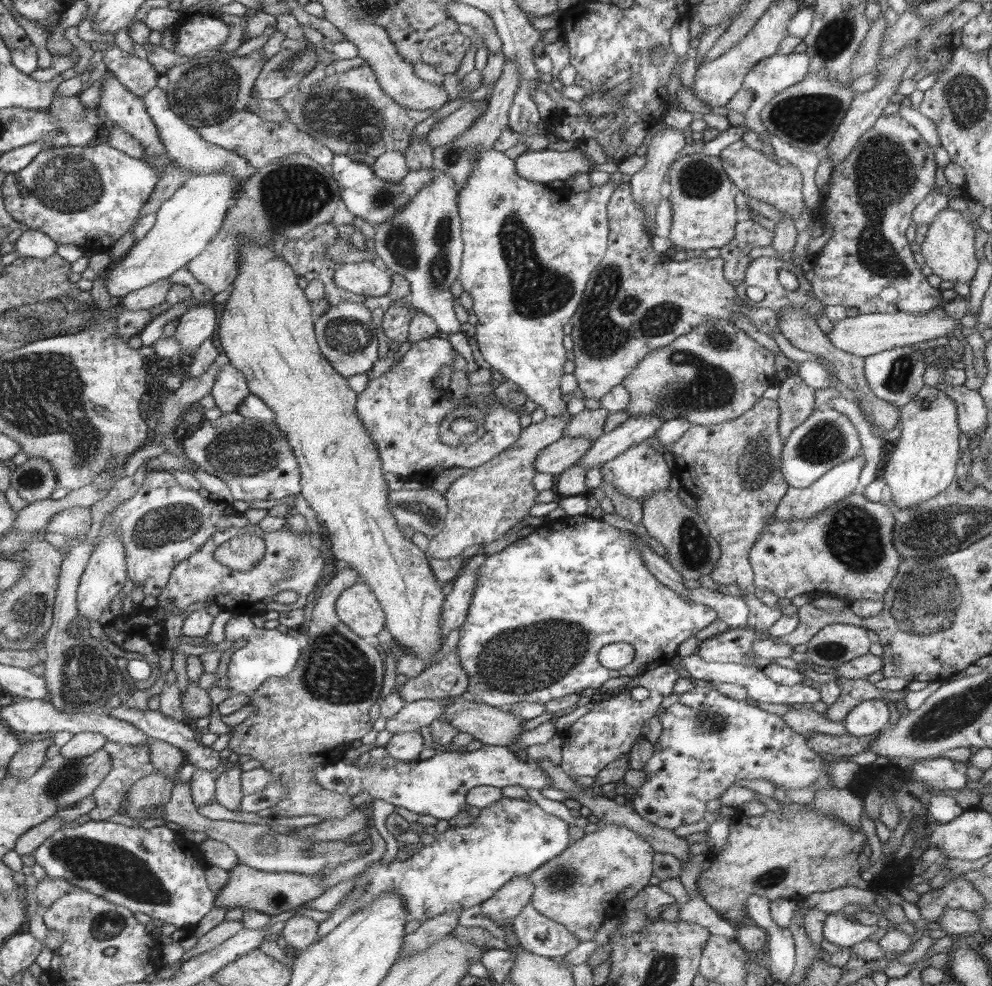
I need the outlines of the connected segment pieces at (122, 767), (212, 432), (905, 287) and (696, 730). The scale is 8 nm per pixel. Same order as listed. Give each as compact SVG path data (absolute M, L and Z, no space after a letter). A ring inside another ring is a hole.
M107 741L103 749L111 755L113 768L107 774L107 777L104 778L103 784L93 794L96 808L90 810L88 816L94 821L106 821L111 816L118 815L118 810L122 807L122 802L124 802L130 786L155 770L151 763L150 746L148 744L141 744L140 746L120 746L115 744L115 742Z
M236 411L223 414L216 420L204 419L202 425L193 428L180 440L186 456L196 463L201 470L212 476L218 476L226 482L234 500L280 500L286 496L298 495L300 492L300 473L302 469L296 464L295 452L286 434L274 422L260 422L255 418L244 418Z
M896 114L891 116L881 115L878 121L874 123L857 142L857 145L846 155L842 162L834 166L831 172L831 179L827 182L828 193L822 196L822 220L817 221L817 225L830 224L832 227L832 236L820 252L812 256L812 275L810 281L812 283L812 293L820 303L826 306L843 306L846 309L856 308L861 314L897 314L907 313L912 315L924 315L940 306L942 293L940 288L932 287L926 280L927 277L921 271L921 267L914 260L914 255L910 249L911 243L906 239L906 230L911 223L912 211L920 204L924 197L931 191L931 186L936 182L936 162L934 161L934 152L930 145L924 142L922 135L904 118Z
M702 685L694 686L686 693L680 694L680 698L672 705L666 708L666 713L660 718L662 725L662 734L658 742L654 744L654 755L648 760L646 766L642 769L646 772L645 783L634 792L634 797L629 799L633 810L648 820L652 825L664 828L670 831L680 827L697 823L704 819L704 813L707 811L707 802L720 798L728 788L732 787L736 781L739 780L764 780L771 782L775 787L784 790L798 790L810 787L812 790L826 789L832 787L830 785L830 778L828 778L827 764L824 758L821 758L818 753L815 753L807 743L807 739L799 733L796 733L792 728L786 725L781 715L772 714L770 711L765 711L759 707L747 704L746 701L739 699L728 698L727 695L720 694L720 691L712 688L712 686Z

